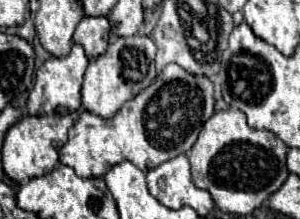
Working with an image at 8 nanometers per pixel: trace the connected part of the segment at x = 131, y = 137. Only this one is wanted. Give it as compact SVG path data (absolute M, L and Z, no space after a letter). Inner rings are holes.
M168 64L154 82L126 102L114 118L98 118L82 112L68 132L68 144L60 150L62 164L76 170L80 178L104 176L112 166L130 160L142 172L158 164L186 154L194 146L204 122L214 114L214 82L206 76L196 76L178 64ZM160 102L166 102L164 106Z

